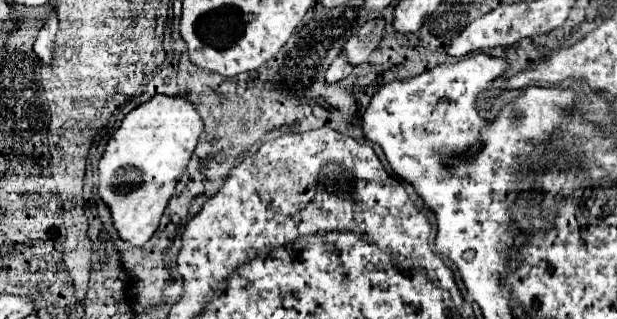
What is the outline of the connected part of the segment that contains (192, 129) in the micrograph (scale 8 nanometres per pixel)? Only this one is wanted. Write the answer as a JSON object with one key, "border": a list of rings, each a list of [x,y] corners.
{"border":[[[156,94],[154,98],[140,104],[136,110],[132,110],[122,120],[120,128],[108,140],[106,152],[98,166],[98,172],[100,172],[98,174],[98,190],[100,190],[102,200],[110,206],[114,228],[118,230],[118,236],[122,240],[128,240],[132,246],[144,246],[154,236],[154,232],[158,230],[160,218],[166,210],[166,204],[170,202],[170,198],[178,186],[178,178],[188,168],[188,162],[190,162],[202,134],[204,134],[204,120],[200,118],[196,106],[180,94],[176,94],[176,96]]]}

